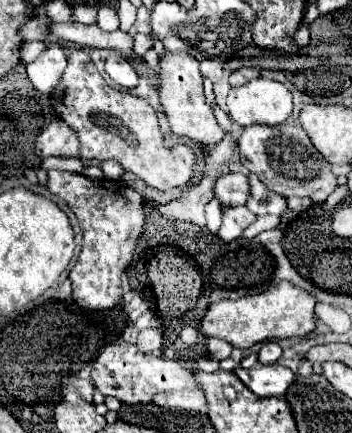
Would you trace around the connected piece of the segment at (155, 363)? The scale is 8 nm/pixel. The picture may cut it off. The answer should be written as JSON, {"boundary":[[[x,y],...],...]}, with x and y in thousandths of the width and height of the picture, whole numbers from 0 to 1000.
{"boundary":[[[349,781],[298,799],[281,813],[281,822],[264,831],[259,845],[264,845],[259,873],[264,873],[270,891],[281,896],[281,905],[293,915],[327,915],[332,924],[361,928],[361,933],[412,933],[412,928],[429,928],[446,905],[469,905],[469,901],[491,901],[491,896],[565,891],[548,878],[543,855],[531,845],[520,845],[514,836],[401,818],[384,804],[384,794],[355,790]]]}

